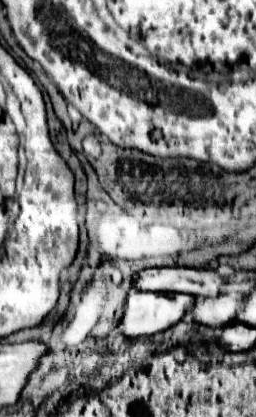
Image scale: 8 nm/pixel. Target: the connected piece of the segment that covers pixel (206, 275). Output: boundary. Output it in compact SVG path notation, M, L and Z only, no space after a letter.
M148 268L134 274L132 284L142 292L184 292L190 296L218 296L222 276L192 268Z

